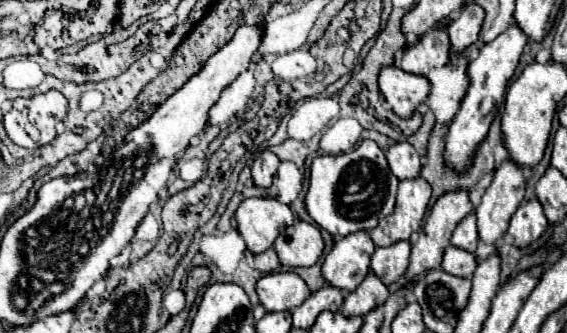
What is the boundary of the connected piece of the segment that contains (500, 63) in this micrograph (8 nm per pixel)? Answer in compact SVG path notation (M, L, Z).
M513 22L495 40L487 42L479 50L479 56L469 62L469 80L471 80L471 84L469 84L469 90L467 90L467 94L463 98L461 110L455 114L455 118L453 118L451 126L449 126L449 134L447 134L445 162L451 168L463 172L471 164L473 150L487 136L487 130L489 130L493 118L497 116L499 106L505 102L507 84L513 78L513 74L515 74L515 68L517 68L519 58L521 58L521 54L525 50L525 44L527 44L525 32Z

